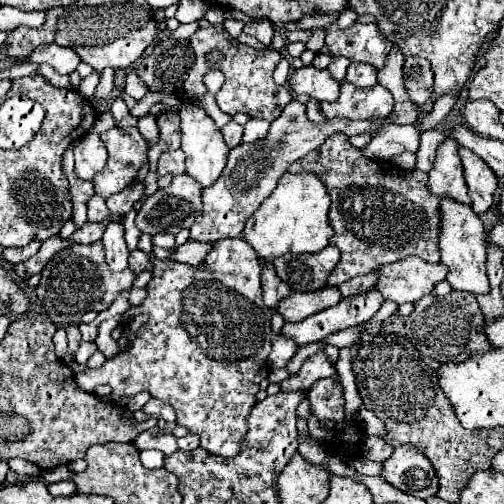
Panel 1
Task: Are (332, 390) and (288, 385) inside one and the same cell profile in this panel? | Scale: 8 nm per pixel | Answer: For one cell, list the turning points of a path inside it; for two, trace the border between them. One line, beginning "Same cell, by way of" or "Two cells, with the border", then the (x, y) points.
Two cells, with the border (308, 391), (311, 389), (311, 386), (315, 384), (315, 382), (321, 381), (325, 378), (332, 378), (334, 375), (336, 375)

